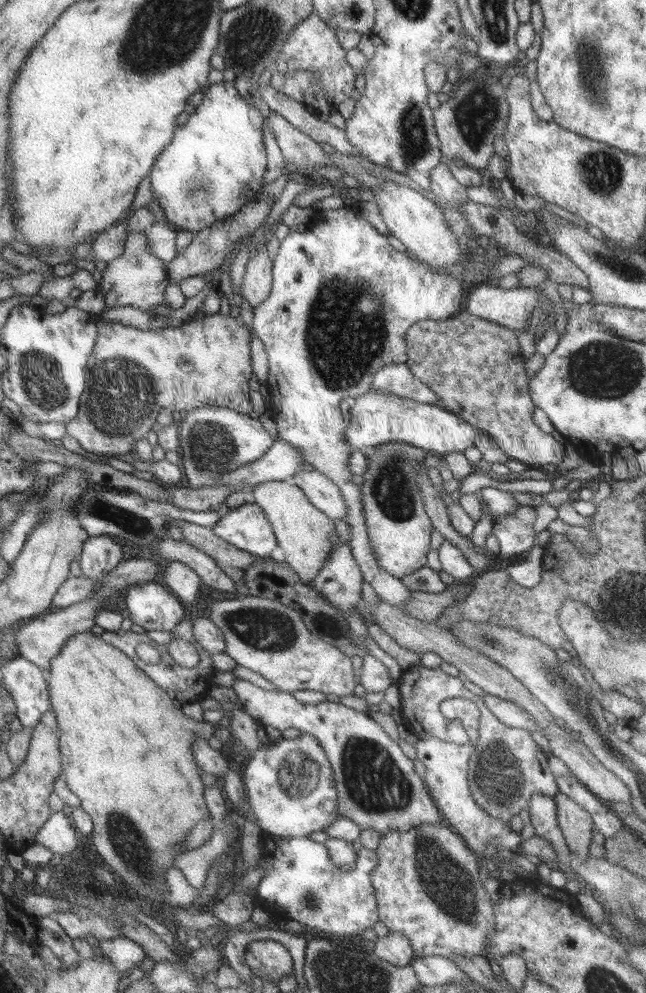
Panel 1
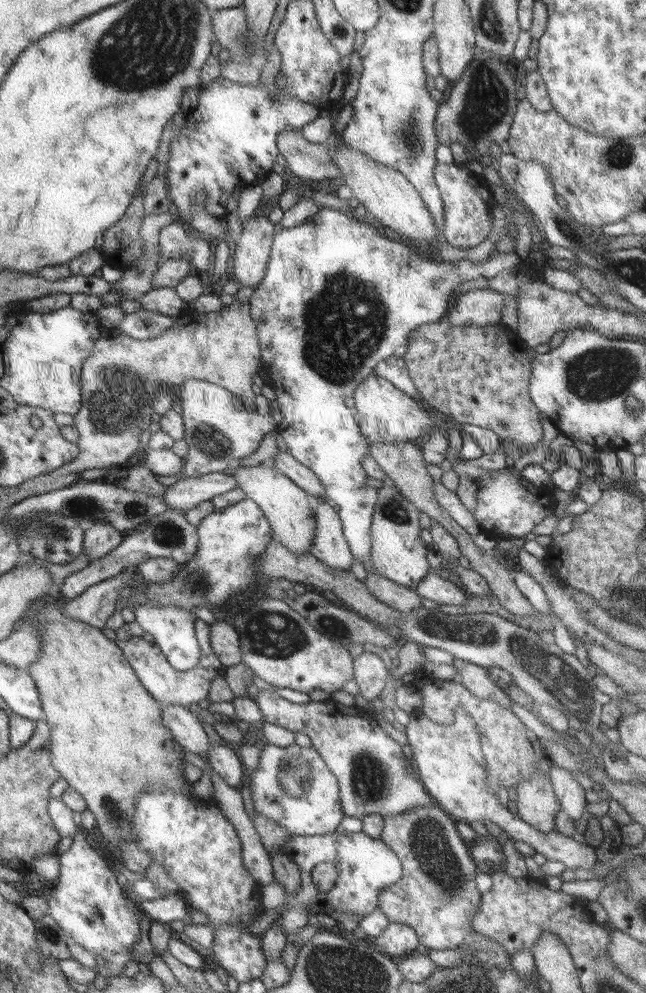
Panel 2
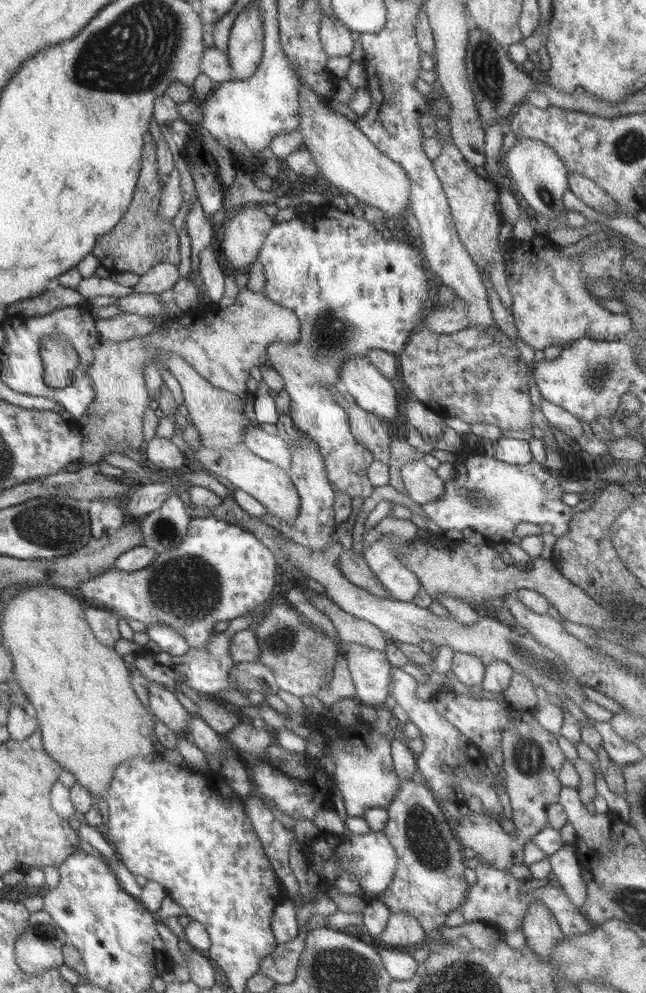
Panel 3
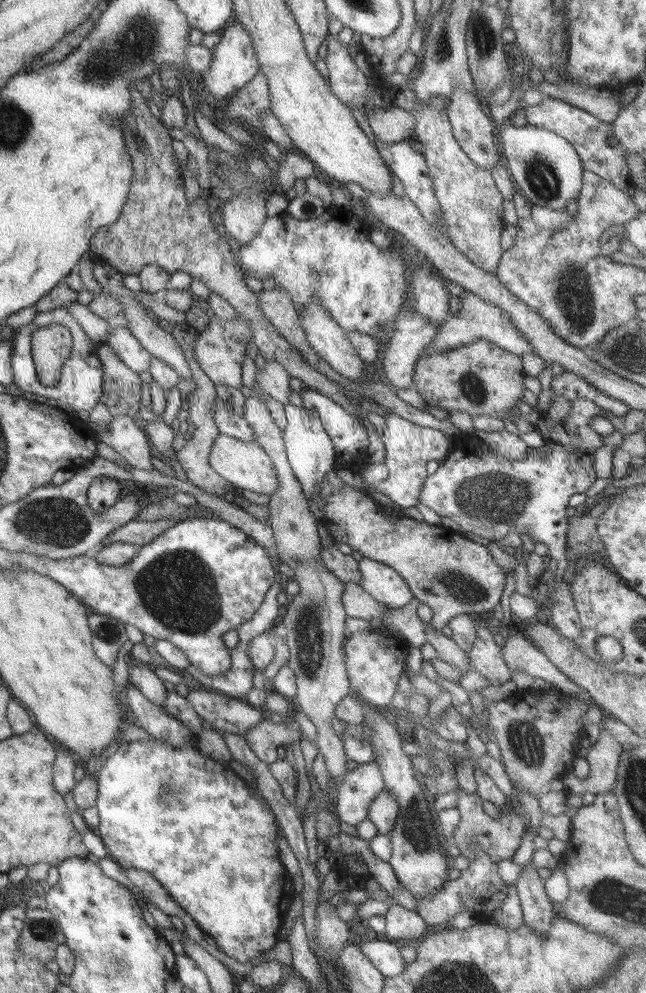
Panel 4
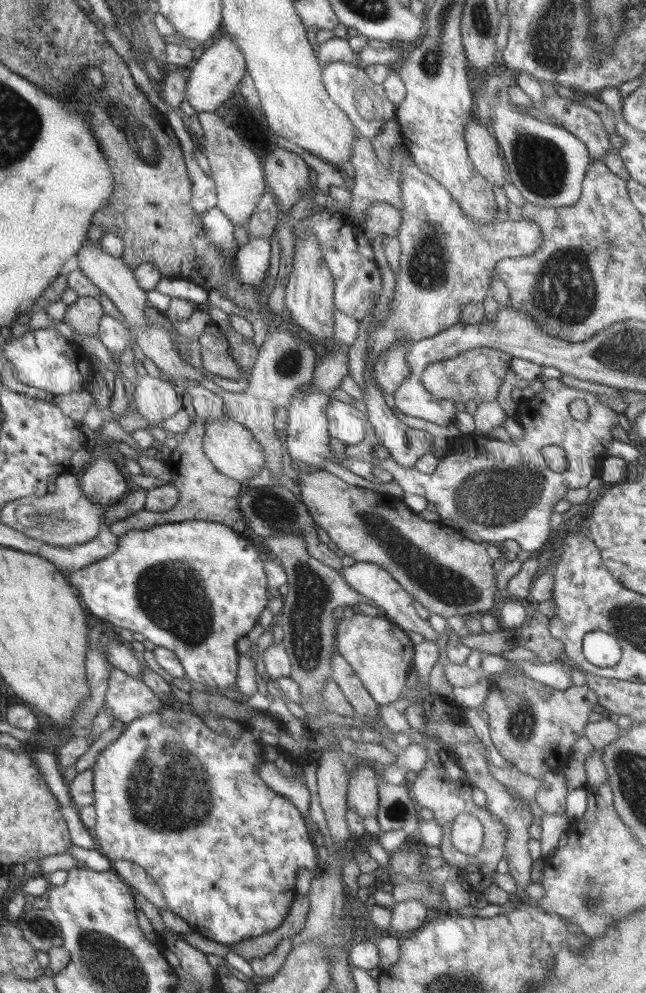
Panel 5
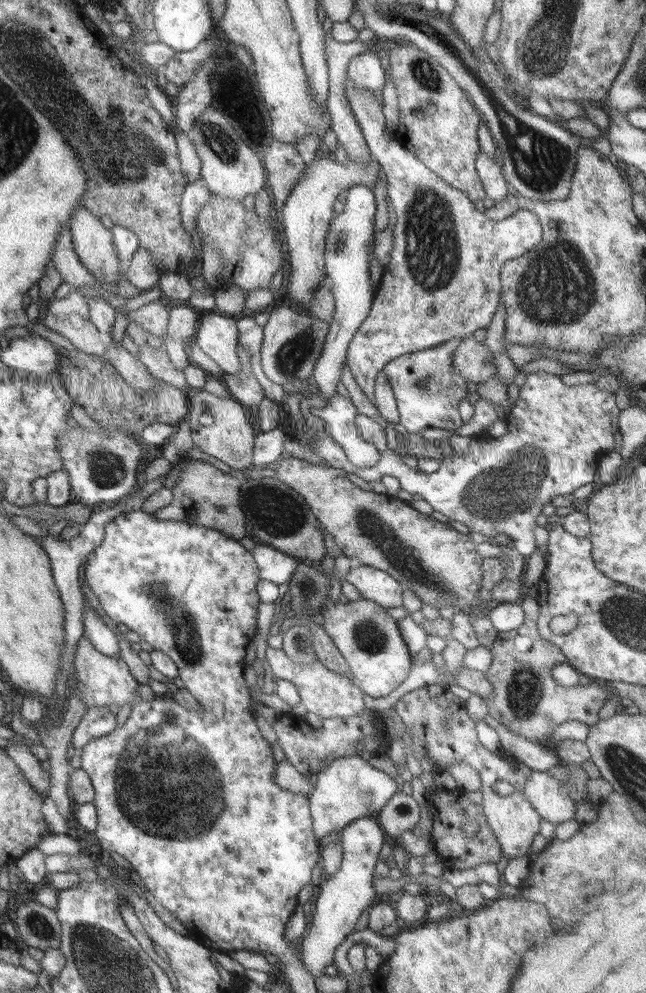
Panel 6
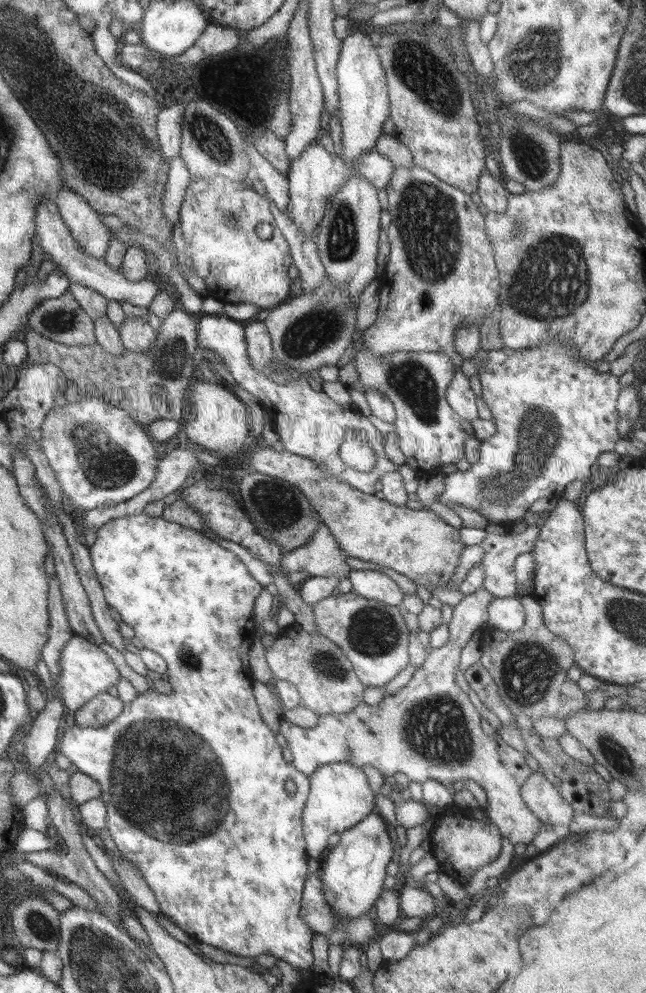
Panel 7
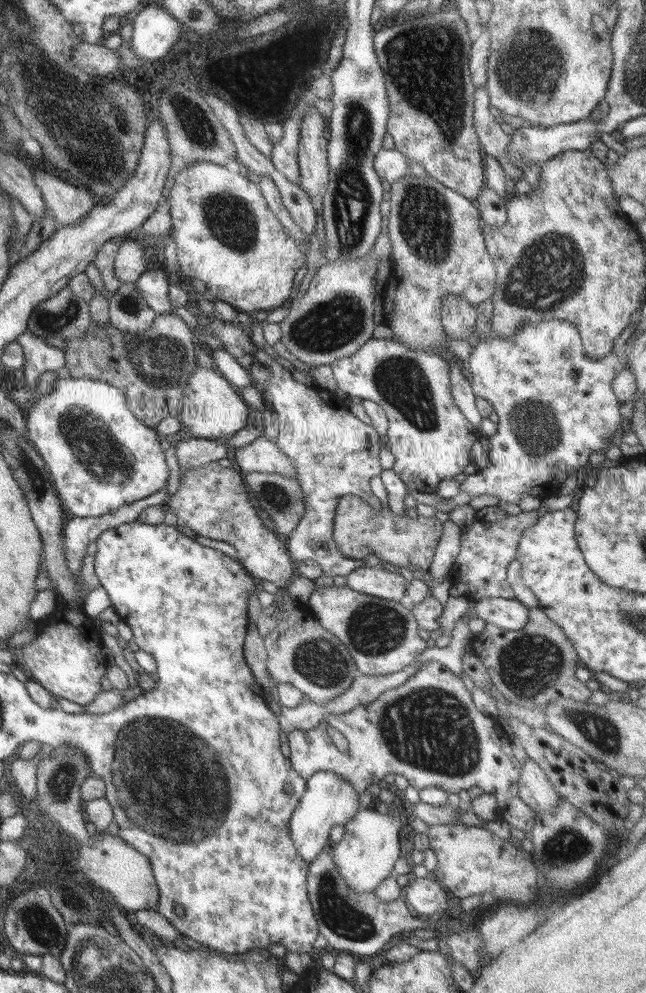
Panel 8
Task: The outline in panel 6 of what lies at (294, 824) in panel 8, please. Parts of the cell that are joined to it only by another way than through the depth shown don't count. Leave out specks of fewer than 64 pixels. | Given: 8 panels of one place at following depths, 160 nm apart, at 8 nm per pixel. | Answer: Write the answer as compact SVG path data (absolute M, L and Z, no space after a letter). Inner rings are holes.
M359 756L337 758L314 778L309 798L313 831L318 840L323 836L340 832L354 819L369 817L370 814L380 812L397 792L398 784L395 778L373 768L364 758Z

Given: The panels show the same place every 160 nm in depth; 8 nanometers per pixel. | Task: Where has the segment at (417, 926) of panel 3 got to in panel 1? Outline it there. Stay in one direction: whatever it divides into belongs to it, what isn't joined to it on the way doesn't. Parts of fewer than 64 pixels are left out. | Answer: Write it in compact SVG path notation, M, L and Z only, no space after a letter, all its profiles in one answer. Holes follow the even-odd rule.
M391 930L375 942L374 954L394 966L408 966L416 958L411 942L399 932Z

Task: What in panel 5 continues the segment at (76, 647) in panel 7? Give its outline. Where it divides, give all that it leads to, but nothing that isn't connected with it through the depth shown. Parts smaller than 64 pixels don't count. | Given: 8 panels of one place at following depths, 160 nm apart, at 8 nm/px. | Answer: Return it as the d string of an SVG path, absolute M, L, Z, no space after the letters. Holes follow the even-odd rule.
M111 666L105 704L118 720L130 723L163 709L159 696L142 680Z

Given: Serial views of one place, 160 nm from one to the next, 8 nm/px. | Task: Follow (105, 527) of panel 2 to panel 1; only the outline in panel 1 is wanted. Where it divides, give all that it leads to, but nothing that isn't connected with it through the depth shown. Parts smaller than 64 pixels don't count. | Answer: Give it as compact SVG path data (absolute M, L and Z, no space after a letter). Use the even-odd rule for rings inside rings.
M108 535L89 537L82 545L78 558L82 574L89 580L100 582L130 551L126 544Z

